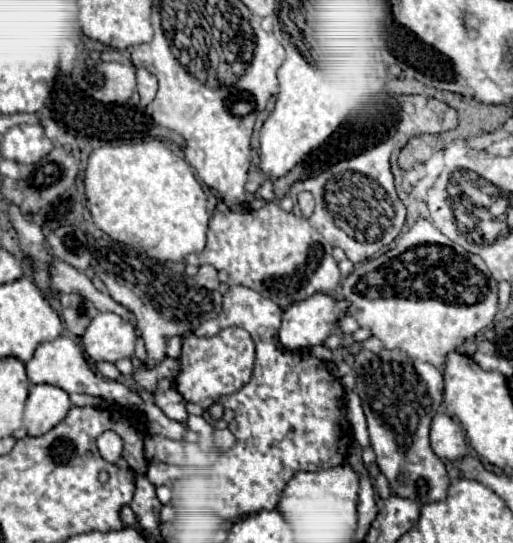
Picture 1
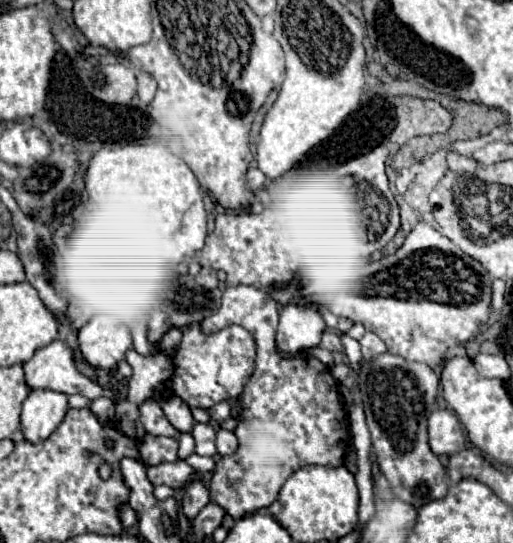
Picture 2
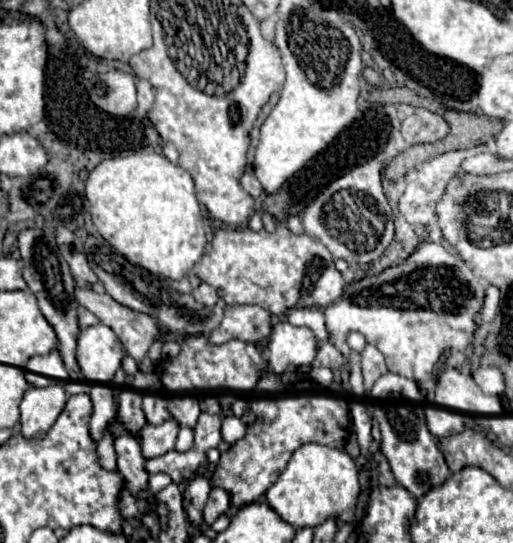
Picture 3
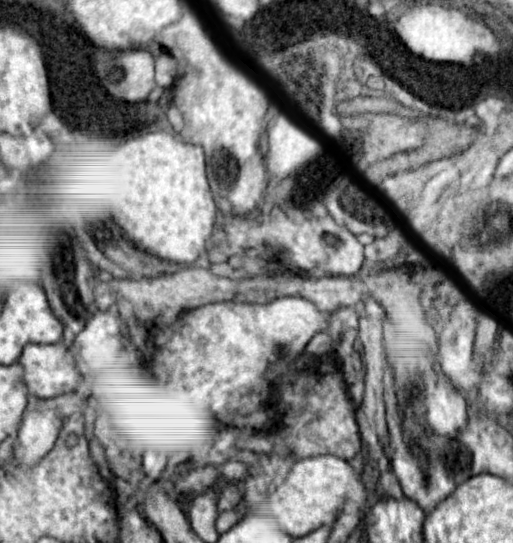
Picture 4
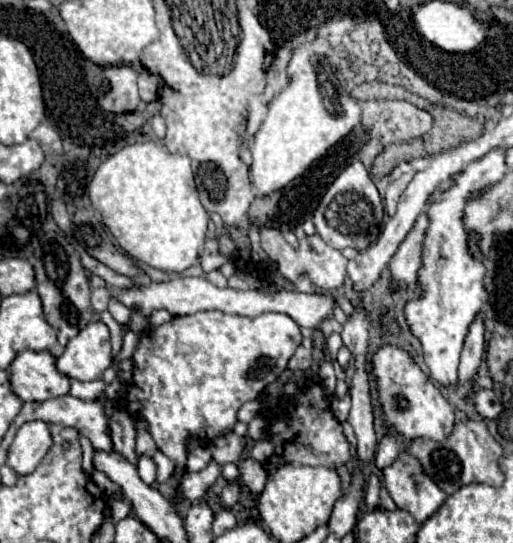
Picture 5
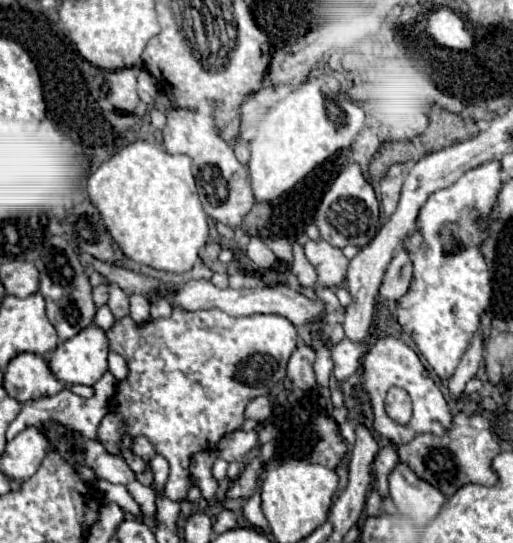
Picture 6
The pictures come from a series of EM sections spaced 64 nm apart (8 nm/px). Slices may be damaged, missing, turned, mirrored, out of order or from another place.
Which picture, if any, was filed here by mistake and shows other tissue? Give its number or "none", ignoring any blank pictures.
none

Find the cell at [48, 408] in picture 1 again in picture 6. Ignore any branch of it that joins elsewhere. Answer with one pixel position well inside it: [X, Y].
[19, 461]

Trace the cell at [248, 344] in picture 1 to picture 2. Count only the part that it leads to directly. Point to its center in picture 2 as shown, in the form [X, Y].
[209, 368]

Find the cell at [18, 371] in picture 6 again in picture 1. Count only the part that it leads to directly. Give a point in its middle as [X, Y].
[61, 363]

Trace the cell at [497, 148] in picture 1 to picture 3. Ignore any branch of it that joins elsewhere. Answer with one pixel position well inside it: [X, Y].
[485, 164]

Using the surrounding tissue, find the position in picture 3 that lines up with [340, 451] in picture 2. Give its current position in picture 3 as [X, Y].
[342, 432]

